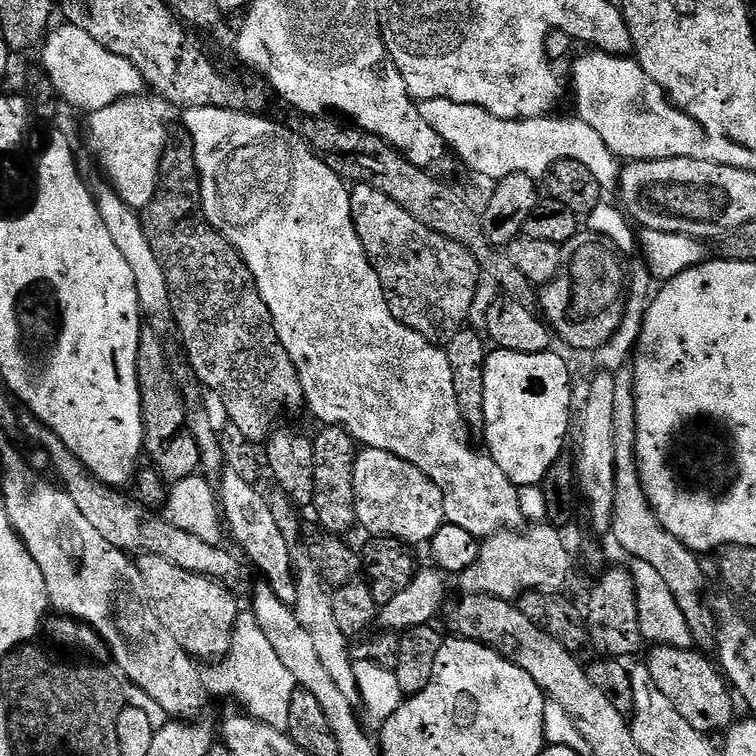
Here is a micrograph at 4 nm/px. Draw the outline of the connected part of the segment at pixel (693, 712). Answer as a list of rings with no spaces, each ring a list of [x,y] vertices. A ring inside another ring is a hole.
[[[656,646],[646,657],[650,670],[650,678],[654,678],[654,686],[662,690],[662,694],[673,704],[674,710],[694,726],[694,730],[705,734],[723,733],[732,727],[732,704],[734,696],[728,687],[719,667],[711,659],[707,660],[700,650],[681,650],[671,646]]]

